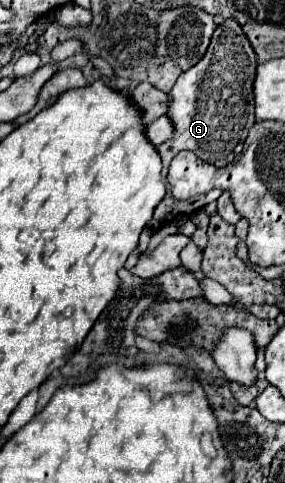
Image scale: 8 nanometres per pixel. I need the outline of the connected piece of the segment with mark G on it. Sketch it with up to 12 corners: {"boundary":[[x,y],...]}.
{"boundary":[[222,22],[170,92],[180,150],[226,166],[256,122],[256,54]]}

